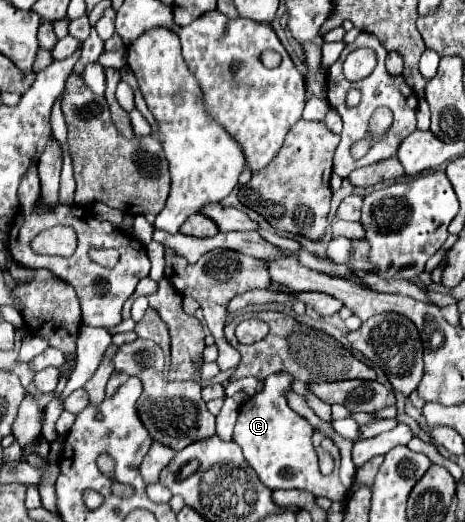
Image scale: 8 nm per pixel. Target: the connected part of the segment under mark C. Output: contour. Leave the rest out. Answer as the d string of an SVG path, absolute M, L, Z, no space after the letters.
M276 372L264 380L262 392L248 398L238 414L238 422L234 428L234 442L242 448L246 462L254 468L258 478L270 490L308 490L314 496L330 498L332 502L346 500L348 488L338 478L340 468L340 454L334 442L322 442L322 448L332 454L334 458L334 472L324 476L318 466L318 454L312 444L312 426L306 418L296 414L286 400L286 392L292 390L294 376L286 372Z

